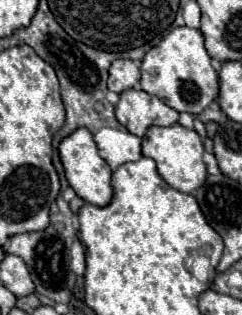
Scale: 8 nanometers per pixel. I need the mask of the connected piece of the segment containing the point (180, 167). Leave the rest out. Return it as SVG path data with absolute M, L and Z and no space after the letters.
M175 123L171 127L155 127L153 125L147 129L147 133L143 137L141 153L145 157L155 159L161 179L169 187L173 187L181 193L191 193L205 183L207 169L203 163L203 143L201 143L201 137L193 129L185 129L179 123Z

